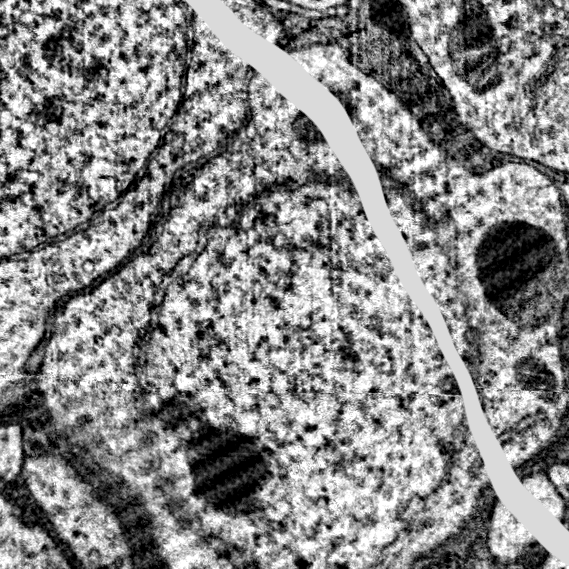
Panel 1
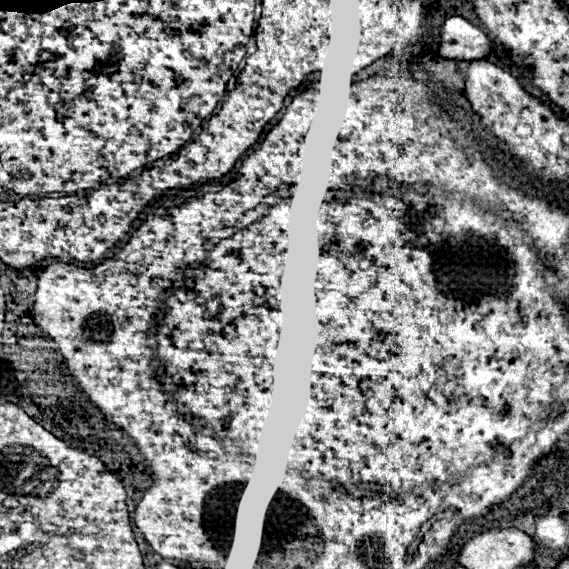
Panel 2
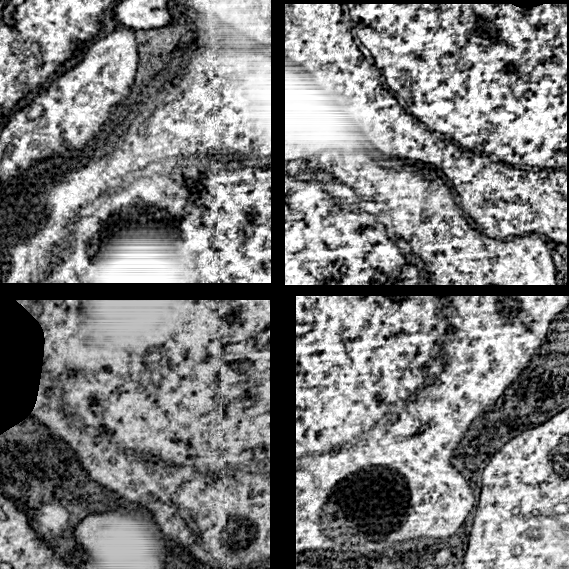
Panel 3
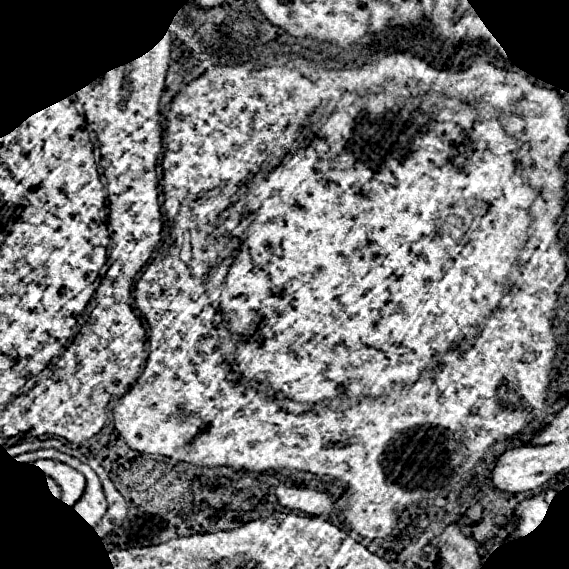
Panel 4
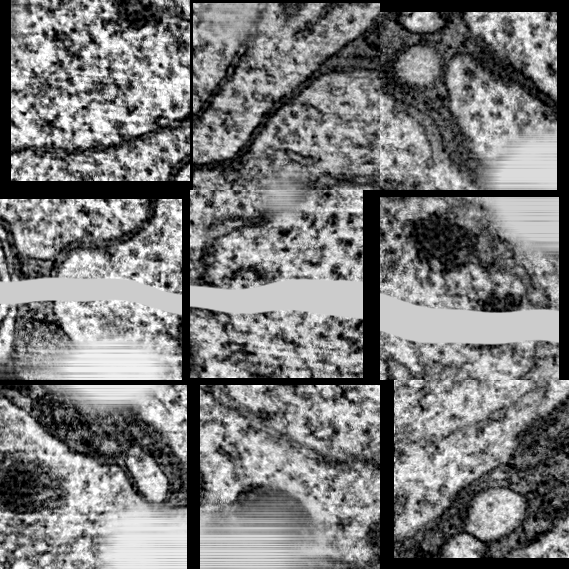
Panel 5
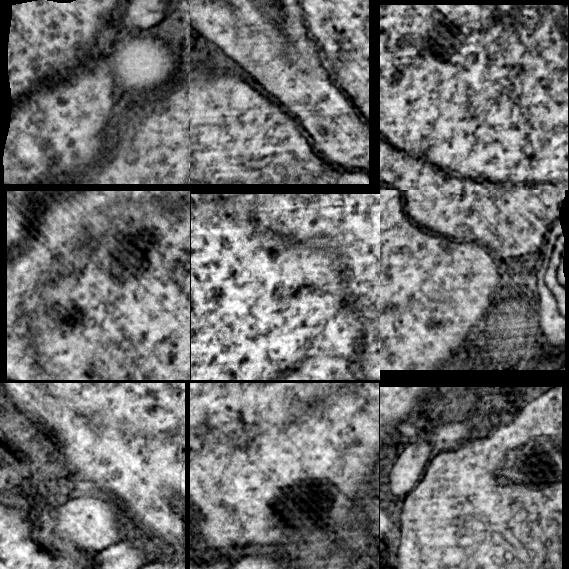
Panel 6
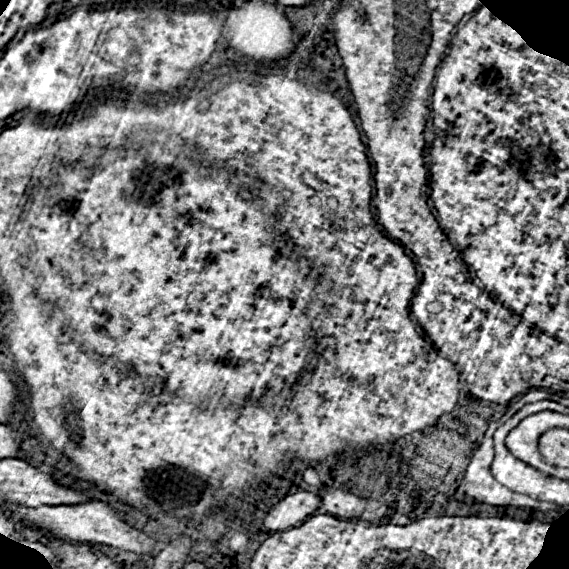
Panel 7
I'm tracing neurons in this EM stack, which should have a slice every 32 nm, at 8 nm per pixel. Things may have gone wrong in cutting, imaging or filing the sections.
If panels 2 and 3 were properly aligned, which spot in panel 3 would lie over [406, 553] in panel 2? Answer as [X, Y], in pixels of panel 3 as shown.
[202, 539]

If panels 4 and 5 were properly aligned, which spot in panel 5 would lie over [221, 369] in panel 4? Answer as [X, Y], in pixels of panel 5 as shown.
[171, 319]

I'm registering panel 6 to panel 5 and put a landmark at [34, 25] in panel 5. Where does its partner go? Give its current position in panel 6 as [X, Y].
[544, 60]

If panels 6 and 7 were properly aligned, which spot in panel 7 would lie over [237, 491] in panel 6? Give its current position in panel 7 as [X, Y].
[125, 440]

